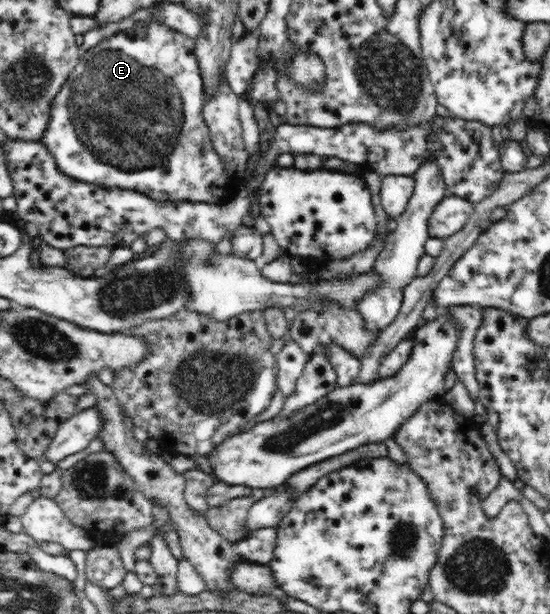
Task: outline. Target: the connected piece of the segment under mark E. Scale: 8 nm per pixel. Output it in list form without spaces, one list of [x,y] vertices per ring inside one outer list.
[[[137,21],[134,25],[131,35],[127,32],[118,32],[110,35],[104,41],[88,51],[81,52],[81,59],[73,71],[68,75],[60,90],[52,99],[51,119],[48,119],[47,129],[42,133],[42,145],[46,147],[47,154],[54,159],[56,169],[76,181],[82,183],[92,183],[104,189],[133,189],[139,194],[145,194],[156,202],[191,202],[191,203],[210,203],[210,205],[221,206],[228,203],[231,197],[239,191],[235,187],[241,185],[241,181],[237,179],[237,175],[231,175],[227,170],[227,162],[223,162],[219,151],[213,147],[210,129],[206,125],[204,116],[202,115],[202,99],[203,95],[203,79],[200,76],[200,69],[195,52],[195,40],[167,28],[161,22],[153,21]]]

